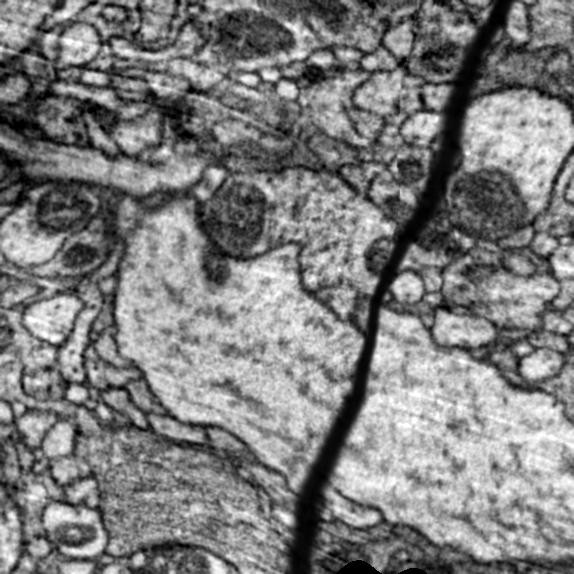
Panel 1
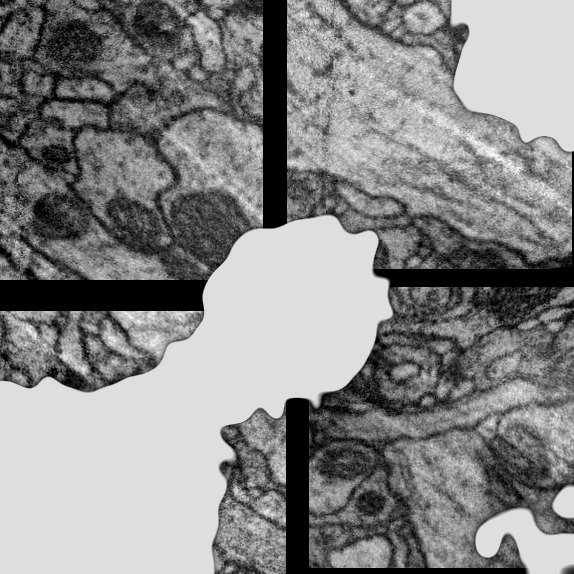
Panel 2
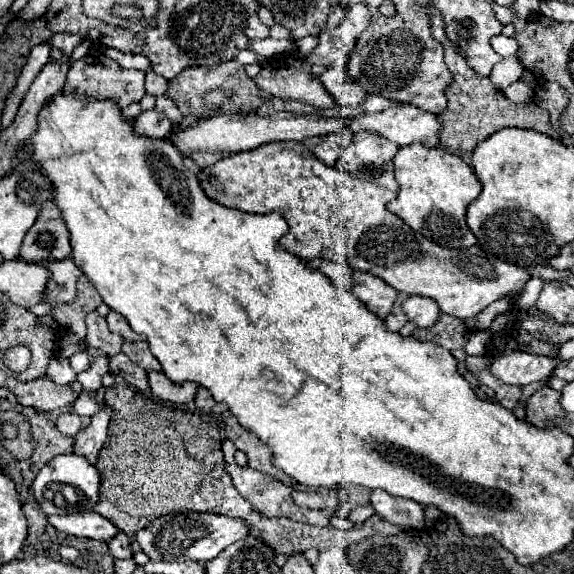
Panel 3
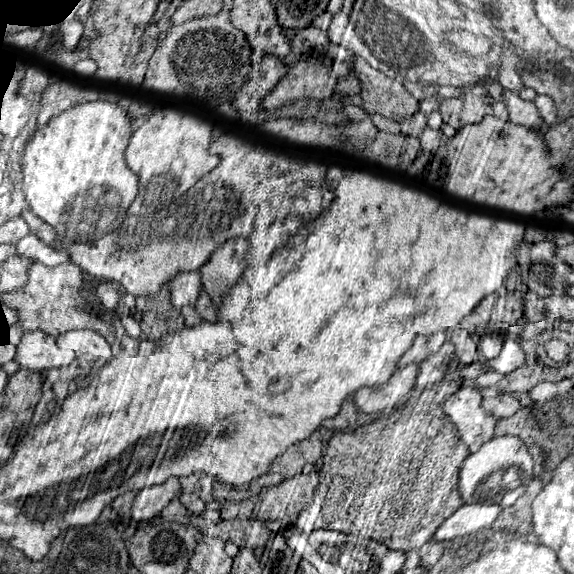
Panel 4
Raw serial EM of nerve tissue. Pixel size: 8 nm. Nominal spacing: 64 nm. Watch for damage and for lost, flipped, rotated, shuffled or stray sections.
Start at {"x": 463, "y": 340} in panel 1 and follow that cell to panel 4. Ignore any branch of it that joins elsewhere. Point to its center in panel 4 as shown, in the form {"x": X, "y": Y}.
{"x": 43, "y": 351}

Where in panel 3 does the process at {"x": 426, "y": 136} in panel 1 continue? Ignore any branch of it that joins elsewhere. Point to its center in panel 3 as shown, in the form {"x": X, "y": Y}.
{"x": 403, "y": 125}

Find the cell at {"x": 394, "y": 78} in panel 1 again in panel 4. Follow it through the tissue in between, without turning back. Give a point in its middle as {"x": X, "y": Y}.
{"x": 252, "y": 11}

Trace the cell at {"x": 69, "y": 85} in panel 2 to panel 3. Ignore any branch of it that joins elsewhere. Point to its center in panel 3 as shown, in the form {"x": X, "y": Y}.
{"x": 375, "y": 104}

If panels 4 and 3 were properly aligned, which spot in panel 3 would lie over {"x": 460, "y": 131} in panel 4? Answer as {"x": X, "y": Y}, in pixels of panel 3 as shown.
{"x": 122, "y": 100}

